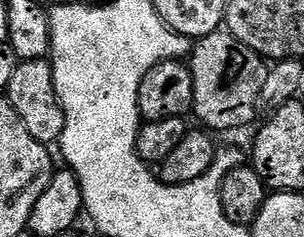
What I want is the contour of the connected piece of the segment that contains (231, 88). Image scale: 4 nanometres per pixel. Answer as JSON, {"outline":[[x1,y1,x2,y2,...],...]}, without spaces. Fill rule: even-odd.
{"outline":[[221,29,195,40,190,51,190,66,194,77,192,109,195,118,200,118,209,132,232,131,257,122,256,109,261,106,262,87,270,68,263,55,242,45,227,29]]}

